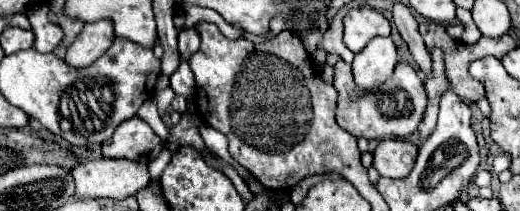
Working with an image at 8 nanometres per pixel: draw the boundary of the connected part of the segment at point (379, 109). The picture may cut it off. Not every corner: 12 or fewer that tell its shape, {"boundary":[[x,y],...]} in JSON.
{"boundary":[[397,63],[379,89],[335,65],[337,123],[355,137],[405,139],[423,121],[427,91]]}

